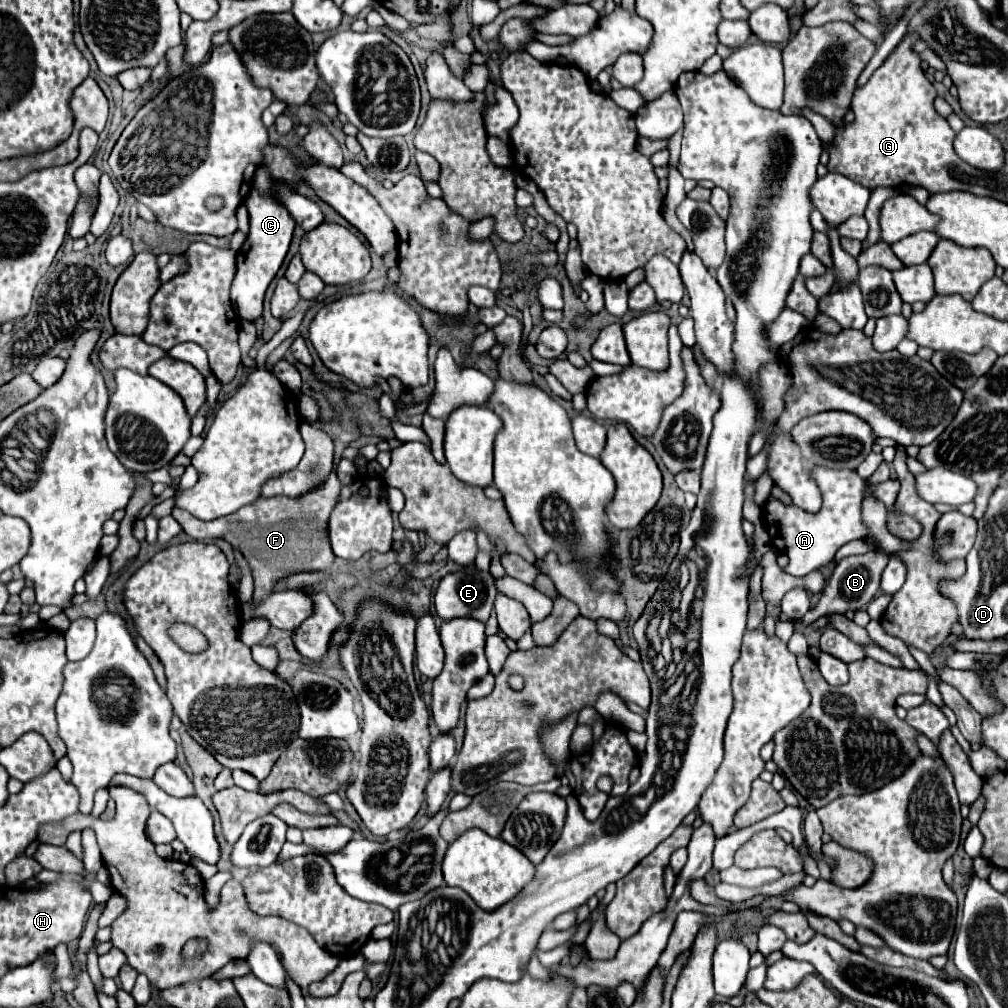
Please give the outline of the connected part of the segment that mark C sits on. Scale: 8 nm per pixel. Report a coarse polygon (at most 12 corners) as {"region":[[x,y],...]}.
{"region":[[250,191],[250,228],[230,299],[242,319],[288,253],[296,221],[272,195]]}

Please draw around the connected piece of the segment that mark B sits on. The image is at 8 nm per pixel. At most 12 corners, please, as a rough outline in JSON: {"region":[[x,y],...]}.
{"region":[[876,551],[836,563],[810,625],[824,615],[866,609],[888,557]]}

